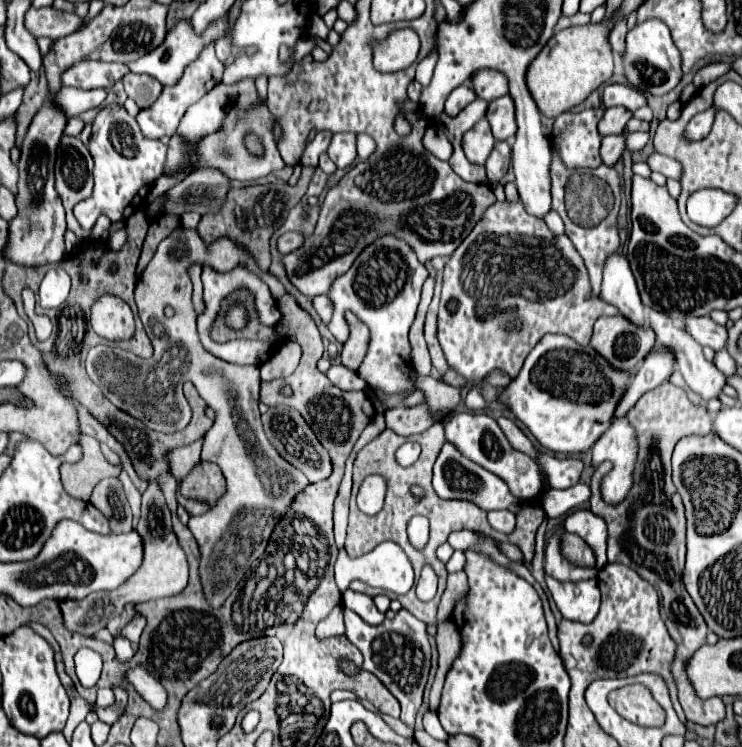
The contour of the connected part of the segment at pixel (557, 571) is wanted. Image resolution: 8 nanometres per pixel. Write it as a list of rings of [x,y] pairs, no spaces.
[[[558,531],[548,547],[546,547],[546,561],[544,561],[544,569],[548,575],[552,575],[558,581],[582,581],[582,579],[590,579],[596,577],[596,569],[584,569],[584,567],[576,567],[570,561],[566,561],[560,553],[560,535],[562,531]]]

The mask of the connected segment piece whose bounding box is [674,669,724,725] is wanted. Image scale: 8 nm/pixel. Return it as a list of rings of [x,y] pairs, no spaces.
[[[684,669],[674,675],[674,683],[678,687],[678,701],[684,709],[686,721],[696,725],[714,725],[724,719],[724,703],[722,699],[698,699],[684,675]]]

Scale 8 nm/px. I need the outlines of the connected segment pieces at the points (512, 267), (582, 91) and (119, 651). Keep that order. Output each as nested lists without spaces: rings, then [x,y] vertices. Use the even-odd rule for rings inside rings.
[[[492,203],[472,233],[458,245],[444,267],[442,301],[438,309],[438,341],[446,361],[470,383],[482,381],[490,371],[500,369],[516,377],[530,349],[546,335],[560,333],[572,337],[578,345],[588,345],[592,327],[602,315],[618,315],[616,307],[600,297],[594,297],[588,281],[588,271],[582,257],[566,235],[554,235],[544,221],[526,213],[518,203]],[[512,317],[522,319],[520,331],[506,331],[504,323]]]
[[[614,19],[554,33],[548,45],[544,45],[544,49],[538,53],[536,61],[528,65],[528,89],[544,117],[554,119],[556,115],[580,105],[594,89],[612,77],[614,57],[608,43],[612,23]]]
[[[124,637],[114,639],[114,651],[116,651],[116,661],[127,662],[134,657],[130,641],[124,639]]]

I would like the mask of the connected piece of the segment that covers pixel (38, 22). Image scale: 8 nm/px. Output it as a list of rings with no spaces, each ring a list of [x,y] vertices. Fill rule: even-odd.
[[[30,7],[24,15],[24,27],[34,37],[60,39],[74,33],[80,27],[80,23],[82,23],[80,17],[72,13],[60,13],[54,7],[44,7],[44,9]]]

